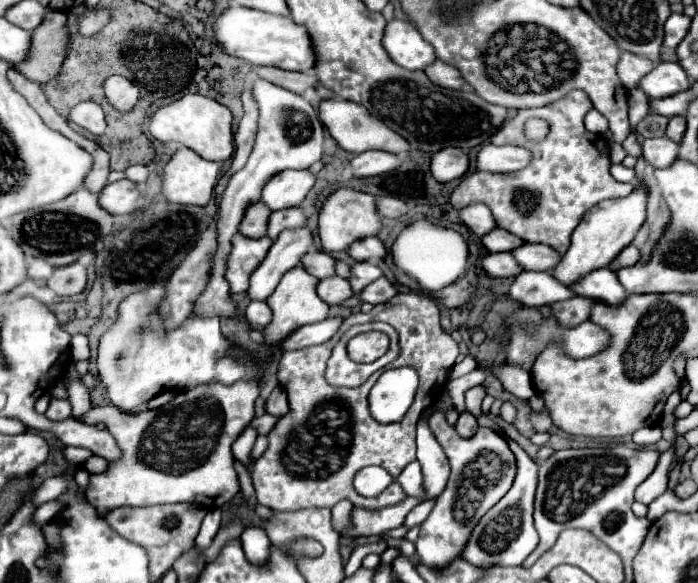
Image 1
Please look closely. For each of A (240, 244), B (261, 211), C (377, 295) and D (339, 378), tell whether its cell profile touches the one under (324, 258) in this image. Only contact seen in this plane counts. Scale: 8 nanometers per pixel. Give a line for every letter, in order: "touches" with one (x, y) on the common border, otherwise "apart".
A: apart
B: apart
C: apart
D: apart

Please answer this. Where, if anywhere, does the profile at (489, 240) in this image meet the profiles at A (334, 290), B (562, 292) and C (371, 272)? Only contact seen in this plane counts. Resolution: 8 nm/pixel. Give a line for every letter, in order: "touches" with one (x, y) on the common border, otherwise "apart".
A: apart
B: apart
C: apart

